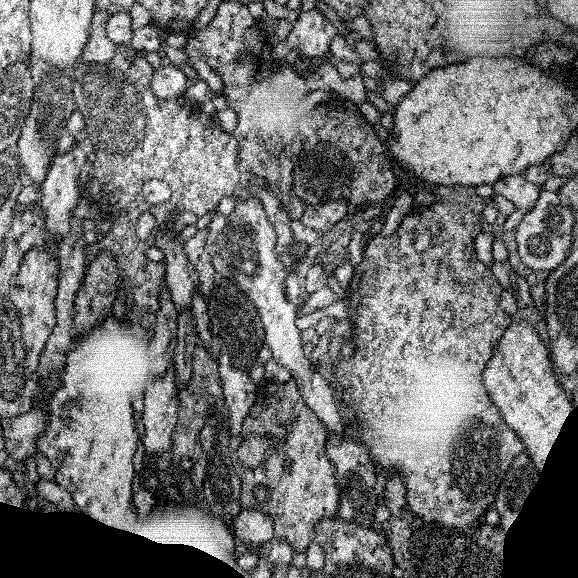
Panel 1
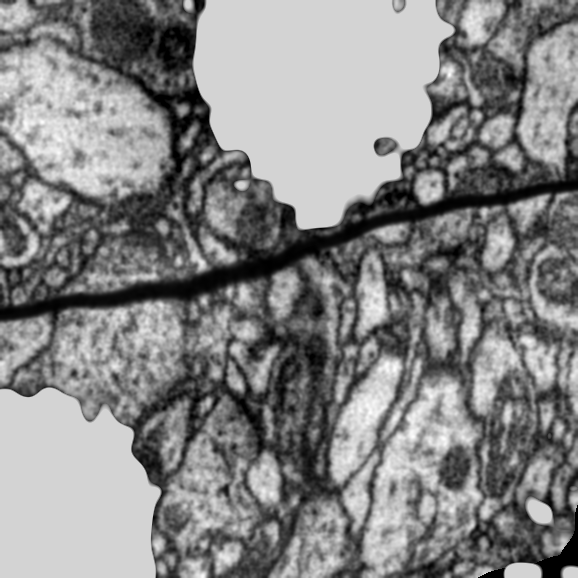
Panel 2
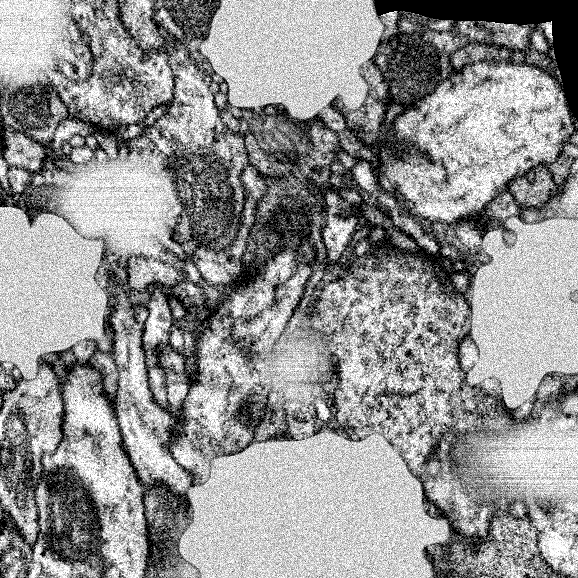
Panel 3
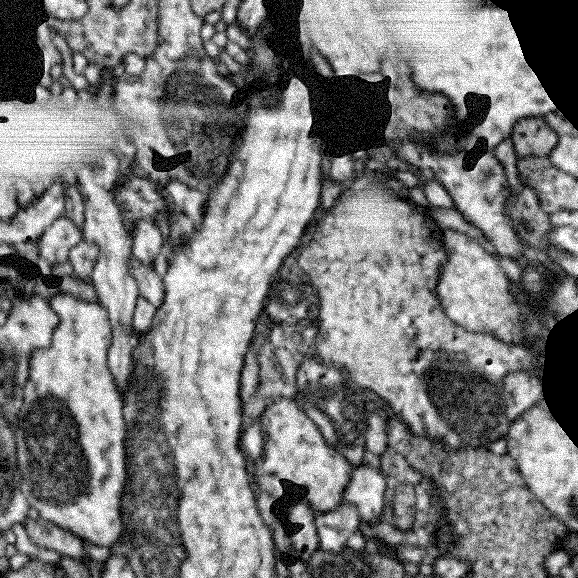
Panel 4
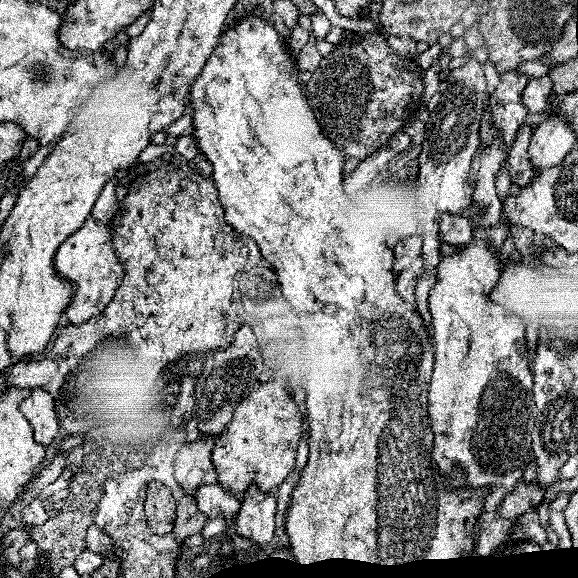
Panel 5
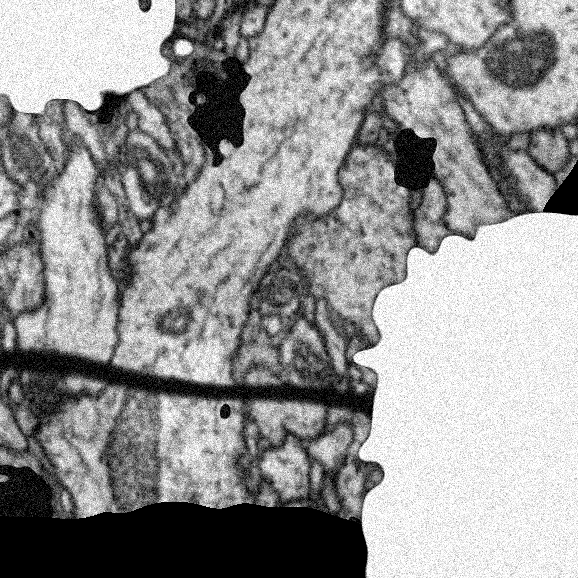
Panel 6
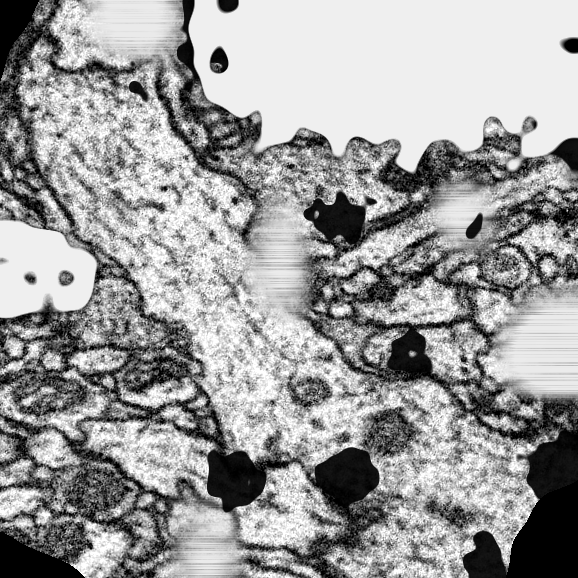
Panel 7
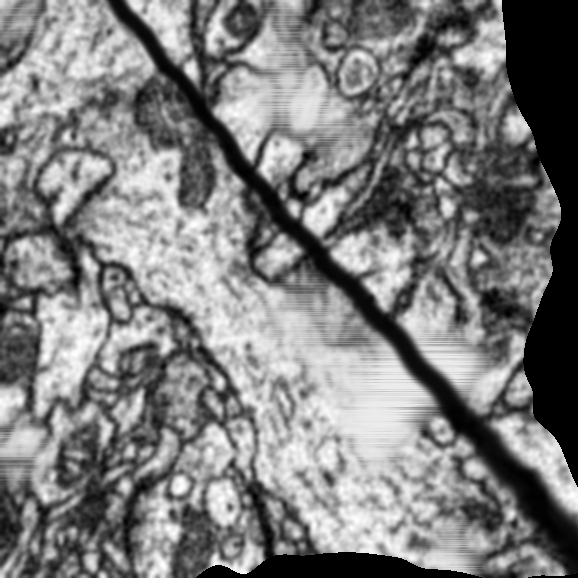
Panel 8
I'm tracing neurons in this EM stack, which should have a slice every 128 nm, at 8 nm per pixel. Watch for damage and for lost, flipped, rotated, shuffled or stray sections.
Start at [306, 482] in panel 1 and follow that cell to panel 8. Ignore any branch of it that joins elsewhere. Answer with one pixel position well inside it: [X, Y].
[242, 116]

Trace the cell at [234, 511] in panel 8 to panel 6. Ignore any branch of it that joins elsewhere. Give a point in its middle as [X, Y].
[204, 8]

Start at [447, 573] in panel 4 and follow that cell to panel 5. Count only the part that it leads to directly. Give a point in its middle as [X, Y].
[85, 563]

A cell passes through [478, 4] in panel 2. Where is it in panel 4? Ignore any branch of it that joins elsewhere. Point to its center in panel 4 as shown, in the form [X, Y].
[105, 36]

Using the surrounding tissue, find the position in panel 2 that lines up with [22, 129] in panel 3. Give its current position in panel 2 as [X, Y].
[512, 103]

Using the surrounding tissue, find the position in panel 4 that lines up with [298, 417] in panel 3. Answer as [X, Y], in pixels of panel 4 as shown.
[289, 362]

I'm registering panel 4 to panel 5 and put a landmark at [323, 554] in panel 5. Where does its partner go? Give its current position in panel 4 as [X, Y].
[235, 567]

